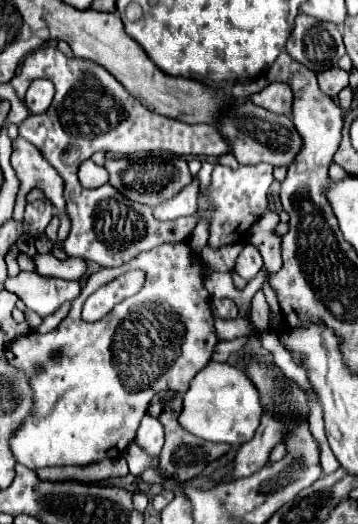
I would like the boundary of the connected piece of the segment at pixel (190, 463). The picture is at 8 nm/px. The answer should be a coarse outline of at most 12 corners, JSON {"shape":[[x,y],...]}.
{"shape":[[182,394],[160,414],[160,466],[182,482],[230,450],[186,432]]}

